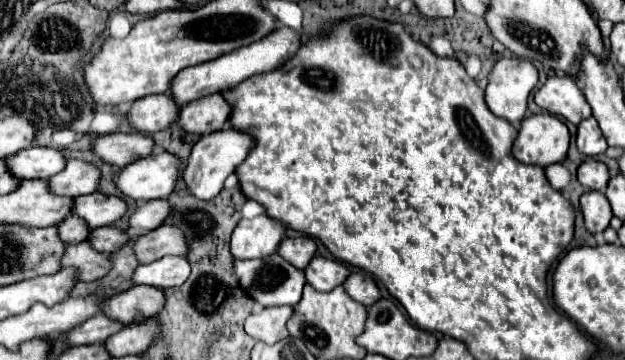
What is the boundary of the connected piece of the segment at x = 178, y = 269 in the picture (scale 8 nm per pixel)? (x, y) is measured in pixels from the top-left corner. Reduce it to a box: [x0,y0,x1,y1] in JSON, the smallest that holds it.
[133,256,189,288]

